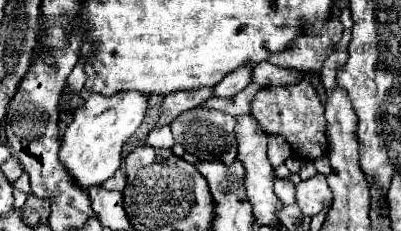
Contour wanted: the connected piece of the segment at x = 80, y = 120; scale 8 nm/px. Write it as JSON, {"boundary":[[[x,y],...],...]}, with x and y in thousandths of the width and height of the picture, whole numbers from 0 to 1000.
{"boundary":[[[297,394],[277,420],[217,403],[217,429],[207,429],[207,446],[182,481],[182,524],[167,550],[152,628],[152,697],[207,818],[282,766],[282,749],[302,723],[302,645],[347,558],[367,472],[372,420],[347,394]]]}

